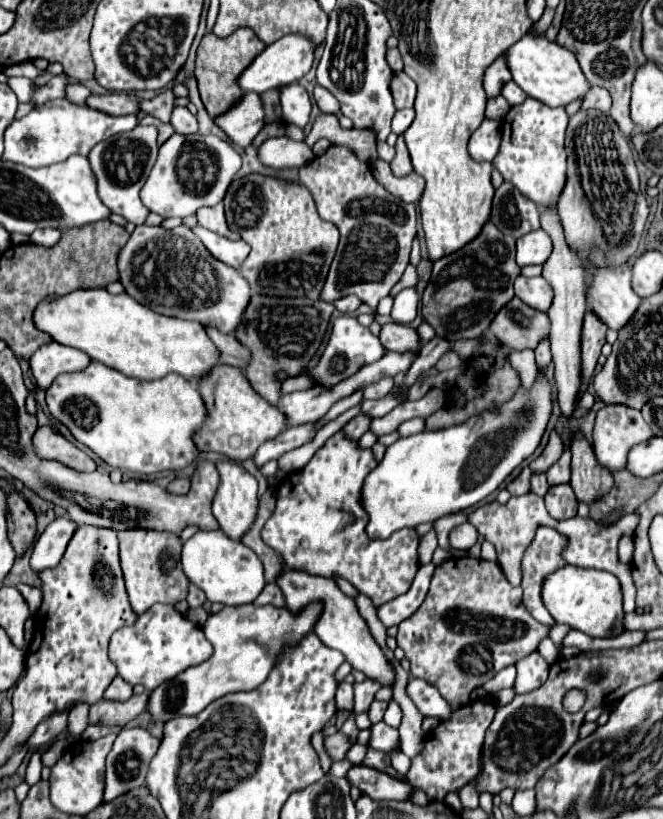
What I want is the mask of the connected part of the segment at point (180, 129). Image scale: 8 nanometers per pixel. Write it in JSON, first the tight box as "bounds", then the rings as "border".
{"bounds":[170,107,198,135],"border":[[[176,107],[172,111],[170,125],[180,135],[190,135],[190,133],[196,133],[198,131],[198,121],[196,121],[196,117],[186,107]]]}

